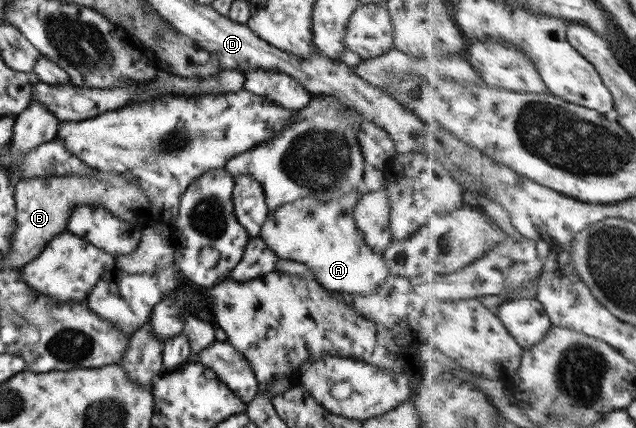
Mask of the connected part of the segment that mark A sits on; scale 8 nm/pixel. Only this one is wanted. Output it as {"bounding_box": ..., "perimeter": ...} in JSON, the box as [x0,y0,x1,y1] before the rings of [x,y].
{"bounding_box":[259,188,388,296],"perimeter":[[[356,188],[344,197],[318,202],[308,197],[288,198],[282,206],[270,210],[260,227],[259,237],[282,260],[306,265],[315,281],[329,292],[368,296],[385,281],[388,268],[380,252],[374,252],[363,241],[351,212],[362,198]]]}

